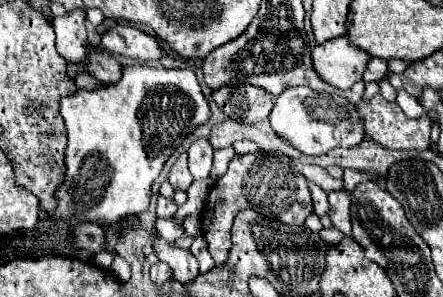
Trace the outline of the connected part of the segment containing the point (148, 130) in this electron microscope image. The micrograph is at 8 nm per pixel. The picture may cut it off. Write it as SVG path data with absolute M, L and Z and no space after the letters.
M121 66L121 80L115 84L103 84L95 90L77 90L71 96L61 98L59 108L67 128L65 164L67 174L63 188L59 190L59 218L71 218L77 222L99 222L103 226L115 224L125 216L143 212L149 206L151 182L159 176L165 160L181 146L181 142L193 134L193 130L211 120L211 108L201 92L197 76L189 68L155 68L155 66Z

